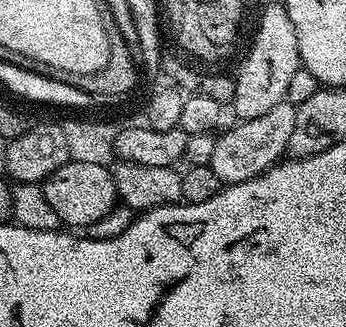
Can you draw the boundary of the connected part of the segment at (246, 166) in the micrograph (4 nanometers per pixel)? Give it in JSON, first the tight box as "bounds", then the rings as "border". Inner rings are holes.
{"bounds":[209,102,296,185],"border":[[[282,102],[276,104],[271,110],[267,110],[267,114],[263,114],[259,118],[234,123],[234,128],[227,129],[228,127],[226,127],[217,136],[215,150],[211,153],[209,163],[209,168],[215,170],[222,185],[247,182],[278,163],[289,152],[291,133],[295,130],[296,113],[296,104]]]}

